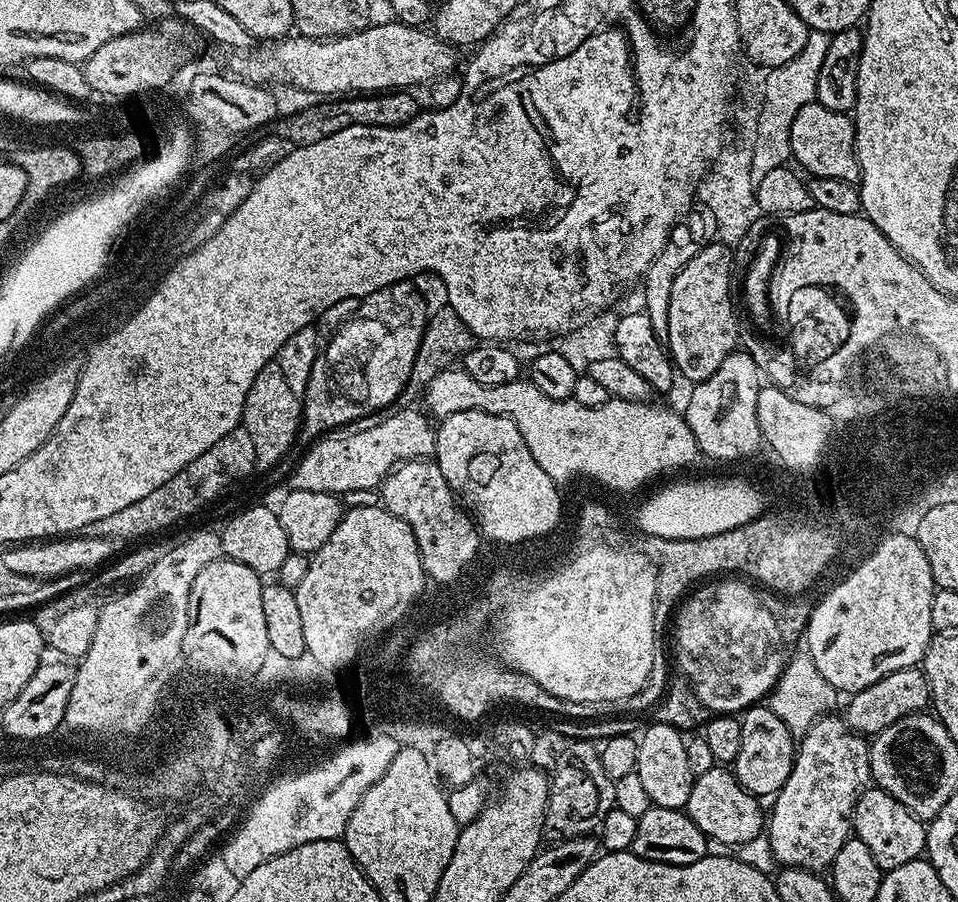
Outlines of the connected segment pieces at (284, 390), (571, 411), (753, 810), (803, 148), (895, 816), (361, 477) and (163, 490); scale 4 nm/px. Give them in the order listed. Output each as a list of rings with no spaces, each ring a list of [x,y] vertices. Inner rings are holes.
[[[275,362],[264,366],[258,372],[254,386],[251,387],[250,394],[247,395],[241,420],[241,425],[254,441],[254,448],[260,448],[260,452],[255,452],[256,467],[259,473],[268,472],[279,463],[290,449],[293,449],[299,435],[302,419],[301,399],[287,385],[280,368]]]
[[[453,366],[428,383],[422,404],[432,418],[466,410],[510,418],[514,426],[518,426],[522,438],[526,438],[534,462],[557,482],[589,476],[608,488],[632,492],[647,480],[675,468],[684,468],[698,457],[696,439],[690,434],[690,426],[683,415],[679,411],[659,408],[656,402],[635,404],[609,398],[602,406],[587,408],[573,399],[546,398],[546,394],[527,378],[506,382],[506,386],[482,386],[482,382],[474,382],[470,374]]]
[[[717,766],[693,779],[686,811],[709,841],[739,846],[750,842],[750,838],[758,838],[765,831],[766,812],[760,809],[760,804],[757,797],[737,782],[735,771]]]
[[[815,102],[802,106],[802,110],[794,114],[794,122],[790,126],[790,150],[792,160],[800,163],[809,172],[809,177],[838,178],[851,184],[856,184],[860,179],[856,125],[847,112],[835,112]]]
[[[869,786],[852,807],[852,832],[855,839],[866,842],[874,862],[878,862],[881,873],[894,870],[905,862],[919,860],[925,855],[928,847],[928,830],[925,821],[917,818],[898,798],[886,794],[886,790]]]
[[[400,406],[389,411],[385,420],[380,420],[369,428],[337,430],[321,436],[305,451],[308,452],[305,456],[303,454],[299,457],[290,477],[291,487],[333,494],[370,491],[379,489],[393,468],[405,464],[407,460],[435,457],[436,428],[423,411],[420,413],[416,410],[412,406]],[[356,430],[357,432],[352,432]]]
[[[206,450],[206,454],[194,458],[194,462],[190,462],[178,474],[174,474],[170,482],[158,486],[158,490],[152,491],[151,494],[146,494],[146,498],[138,498],[138,502],[110,514],[110,518],[98,518],[98,522],[82,526],[79,535],[121,542],[140,540],[143,536],[155,537],[155,532],[160,532],[163,528],[194,515],[203,504],[208,504],[216,495],[221,495],[225,491],[224,478],[228,476],[228,472],[230,468],[210,468],[210,450]]]

